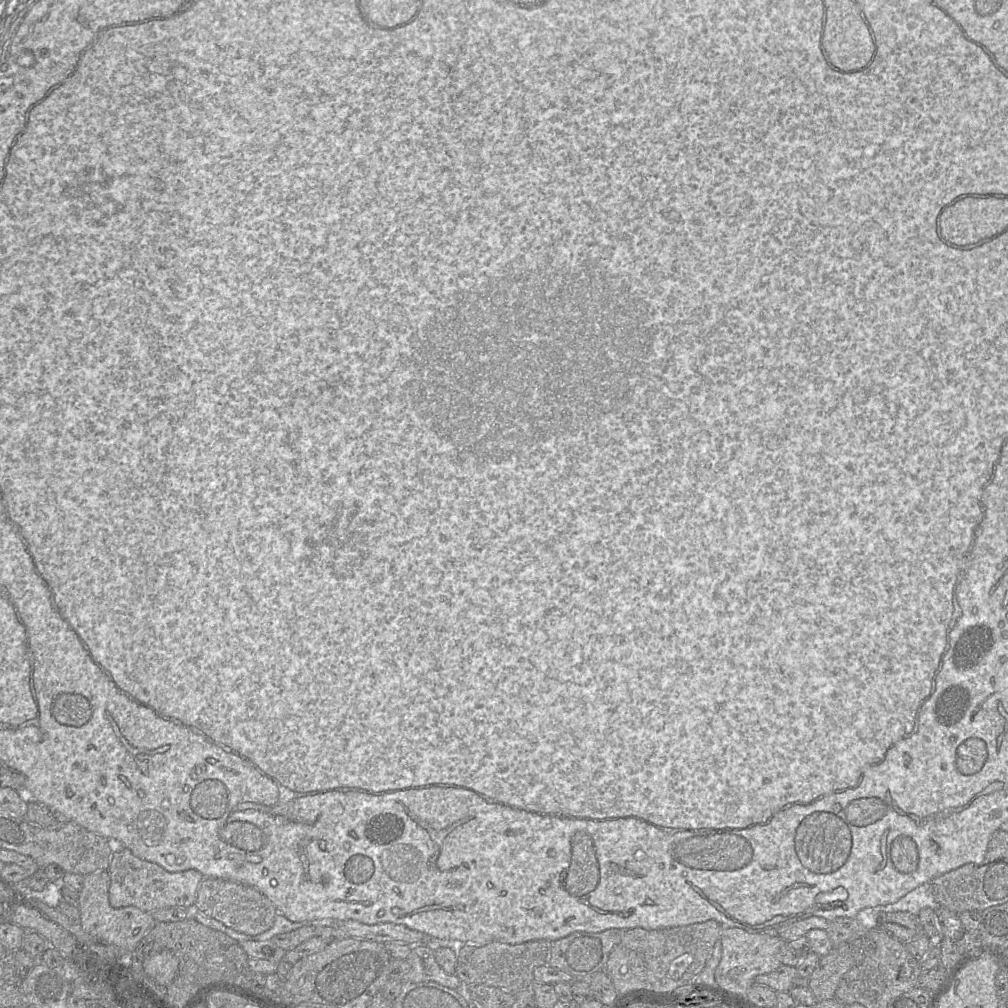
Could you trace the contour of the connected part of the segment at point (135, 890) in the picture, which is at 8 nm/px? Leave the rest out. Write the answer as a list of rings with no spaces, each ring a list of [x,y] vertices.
[[[116,846],[108,867],[109,902],[113,908],[135,906],[145,912],[180,906],[192,909],[203,876],[196,870],[169,872],[156,863],[136,857],[128,848]]]

